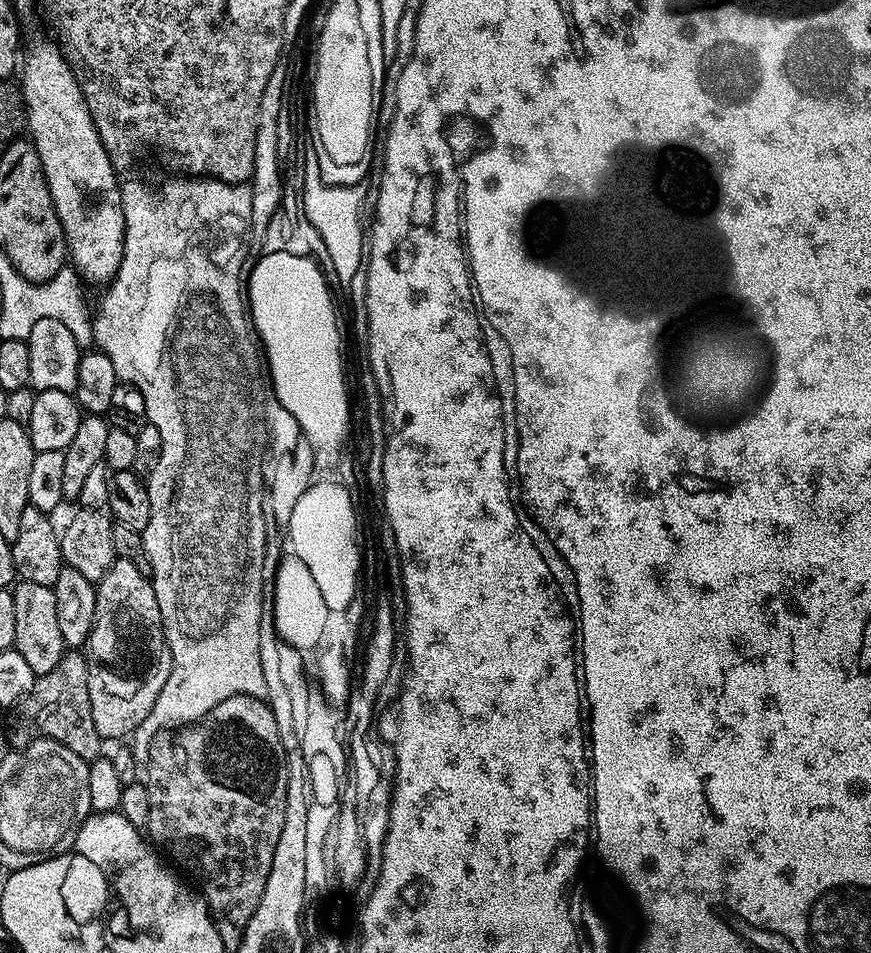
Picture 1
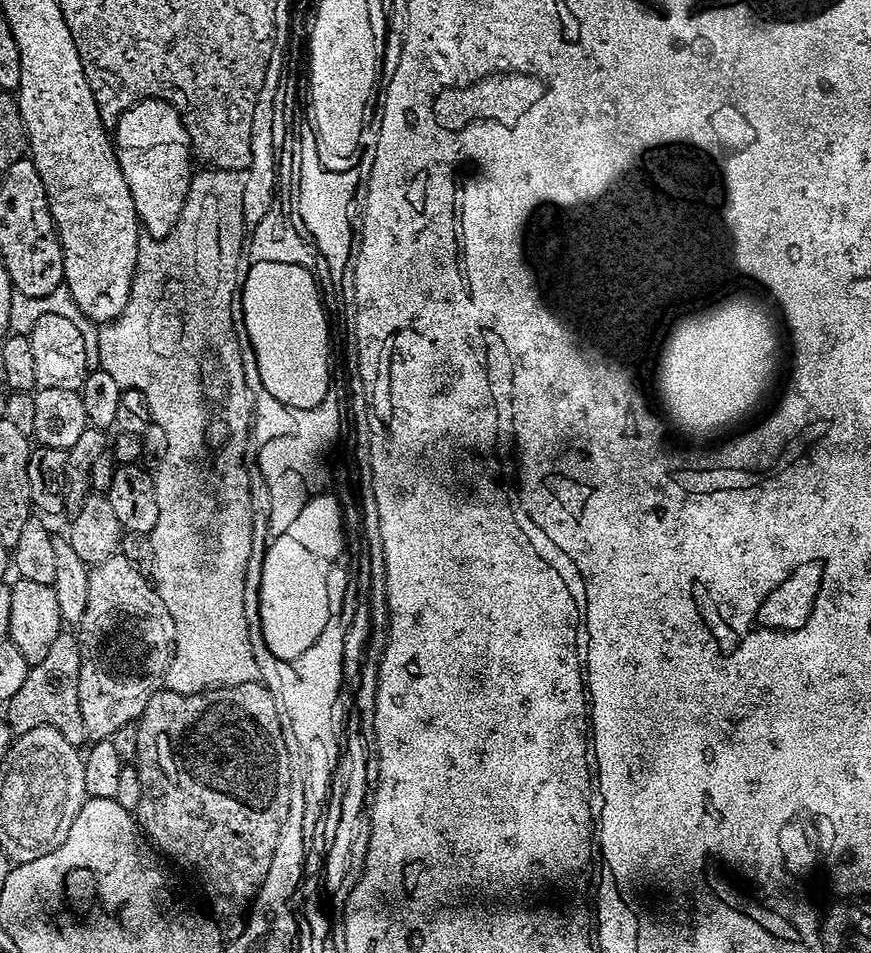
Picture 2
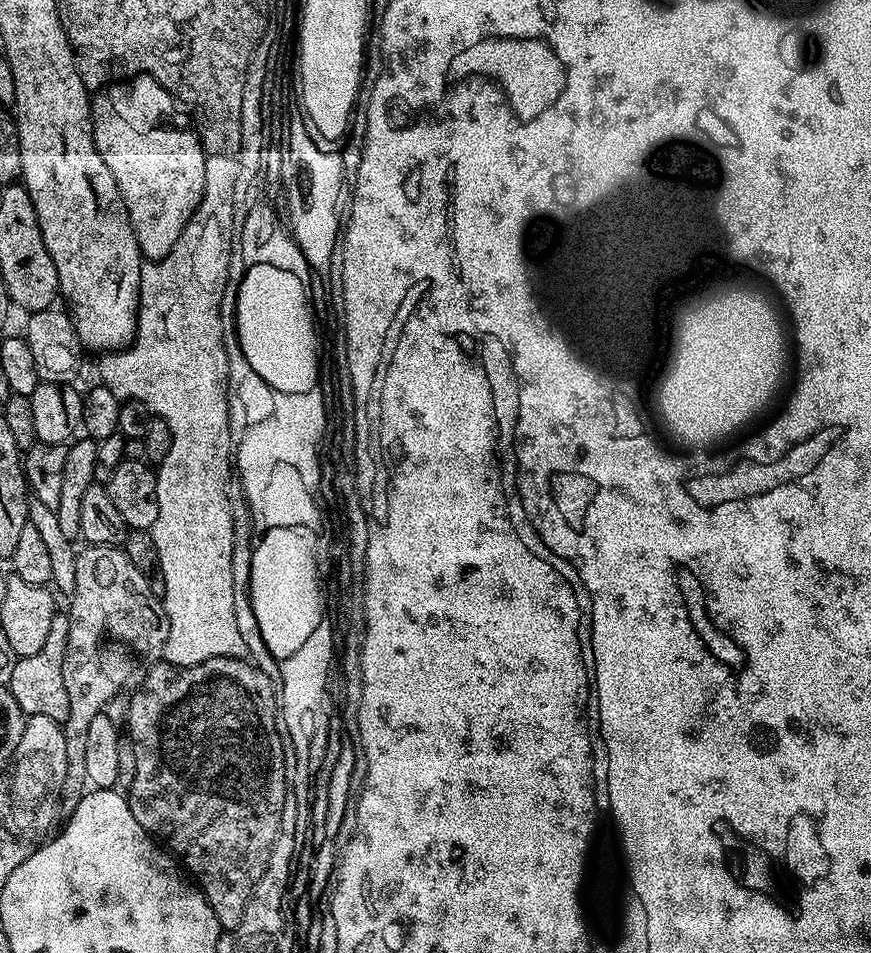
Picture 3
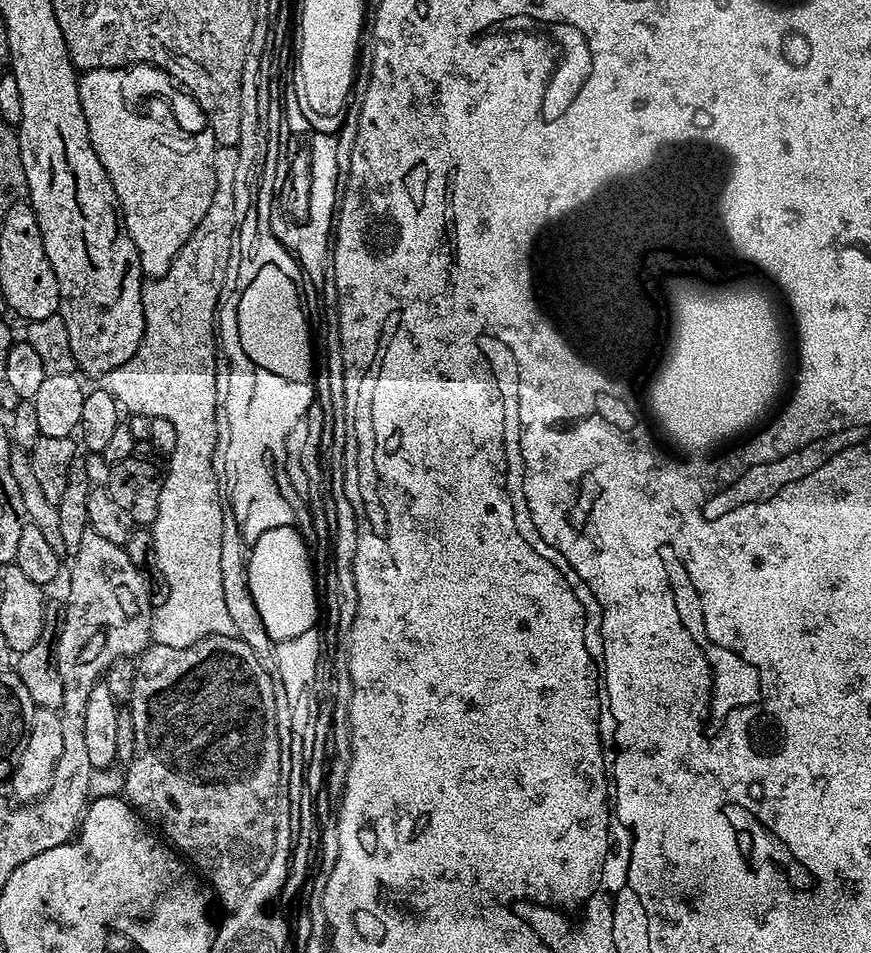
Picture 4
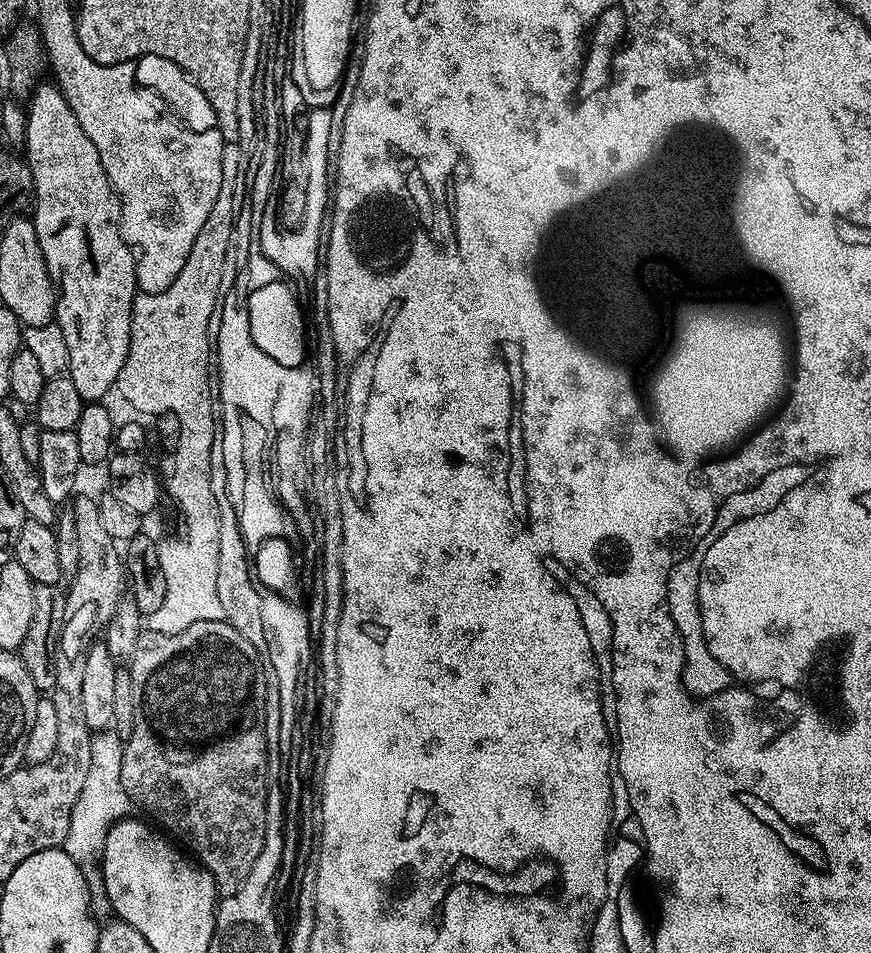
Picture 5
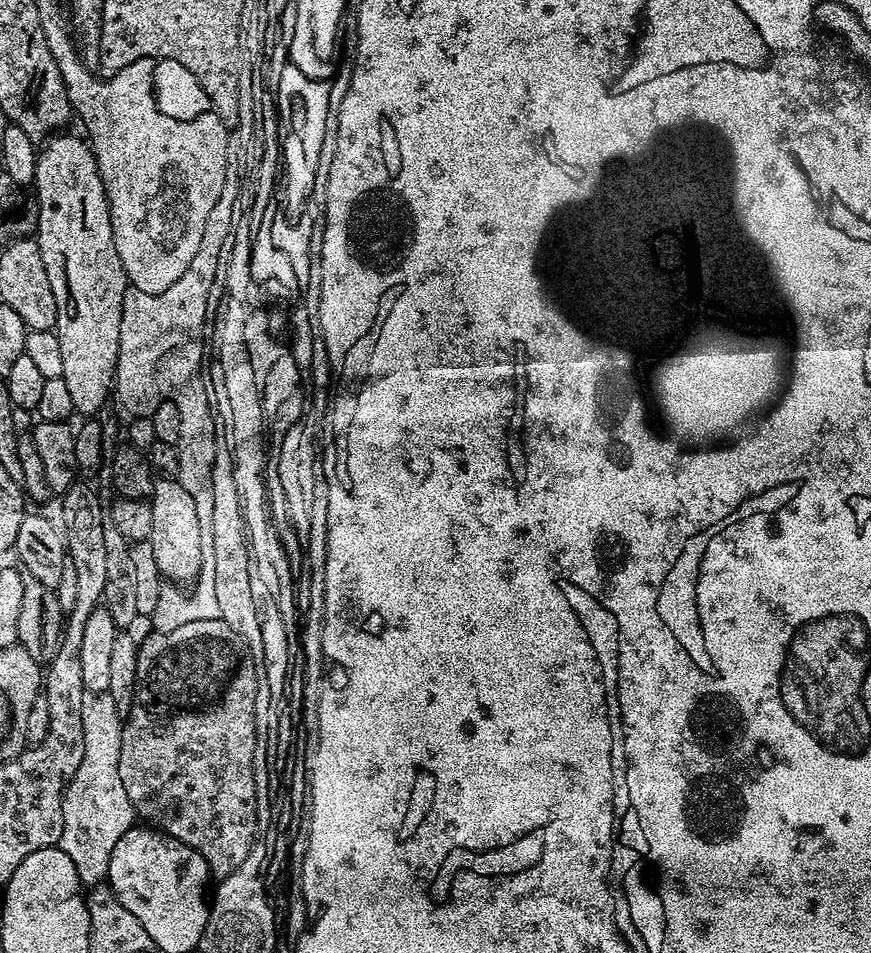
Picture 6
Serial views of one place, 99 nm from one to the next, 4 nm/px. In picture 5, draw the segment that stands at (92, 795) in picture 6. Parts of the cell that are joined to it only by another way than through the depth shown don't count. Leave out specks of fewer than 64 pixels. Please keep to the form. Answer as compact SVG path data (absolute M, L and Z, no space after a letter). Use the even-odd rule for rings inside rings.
M100 730L93 735L90 746L90 774L86 774L86 786L82 786L78 802L74 802L74 810L70 814L70 830L62 845L64 852L78 866L86 882L90 907L96 914L108 908L108 896L104 893L104 872L100 869L100 860L105 859L104 843L108 831L117 821L129 815L130 801L120 781L123 753L123 743L112 730Z

